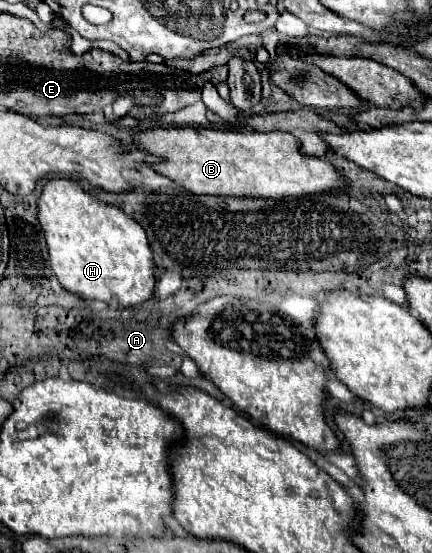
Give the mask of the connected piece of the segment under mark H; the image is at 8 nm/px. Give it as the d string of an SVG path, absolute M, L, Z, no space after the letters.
M58 178L42 188L38 222L44 228L52 270L68 292L102 302L110 302L116 296L122 308L138 306L152 298L156 278L148 238L144 228L120 208L100 202L74 180Z

